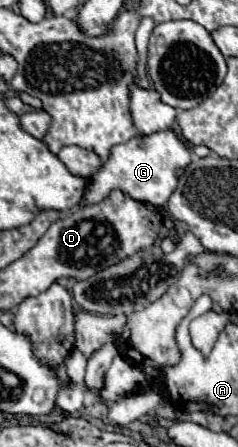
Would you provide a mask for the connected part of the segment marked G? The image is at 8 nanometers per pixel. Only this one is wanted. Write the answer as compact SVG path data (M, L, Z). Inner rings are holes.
M174 129L156 131L152 135L136 135L128 143L116 145L112 149L108 161L90 178L87 183L84 201L88 205L100 203L108 197L110 191L120 189L128 197L144 203L152 203L164 207L168 197L174 193L178 185L178 177L188 167L192 151L188 145L174 133Z

